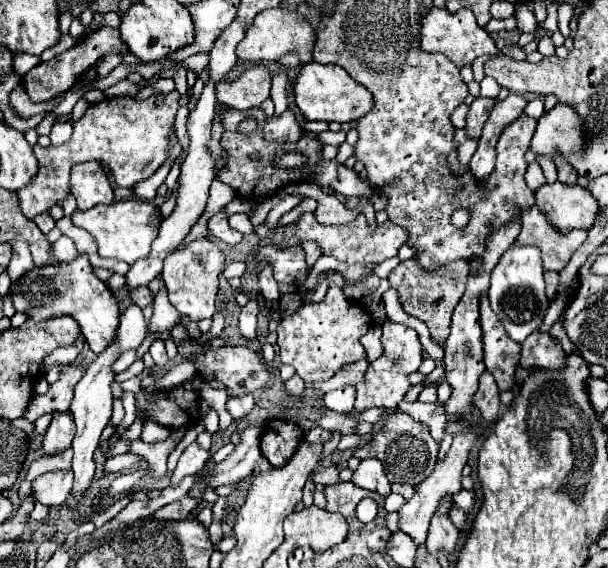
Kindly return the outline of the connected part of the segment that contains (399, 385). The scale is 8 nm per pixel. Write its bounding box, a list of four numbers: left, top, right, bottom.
[356,322,422,410]

